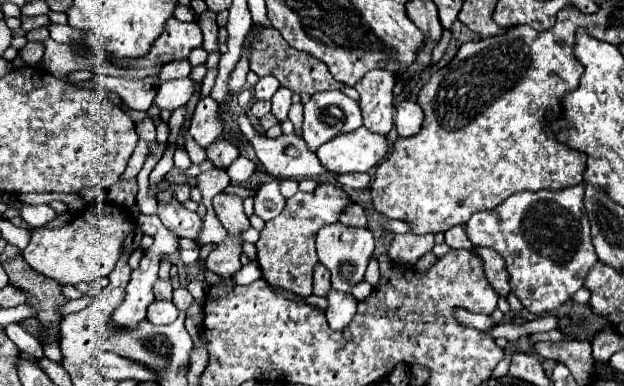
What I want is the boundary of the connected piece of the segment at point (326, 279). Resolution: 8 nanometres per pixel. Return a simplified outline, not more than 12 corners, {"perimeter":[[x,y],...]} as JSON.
{"perimeter":[[317,263],[313,271],[313,295],[325,297],[331,275]]}

